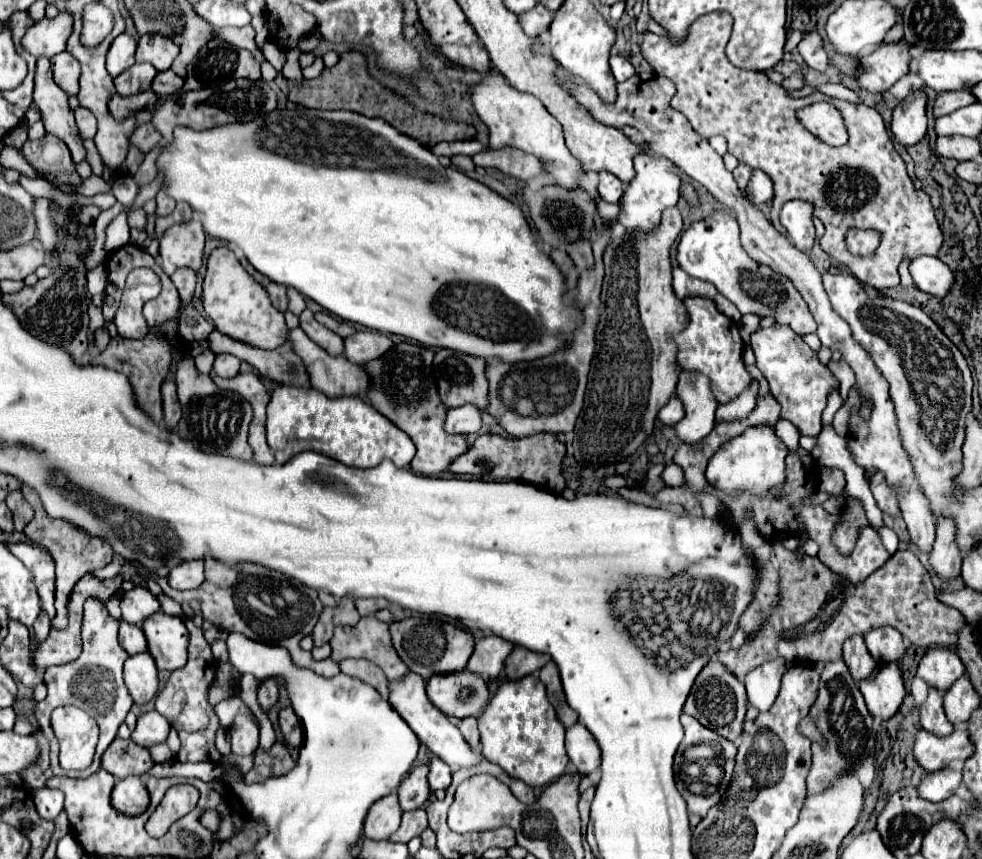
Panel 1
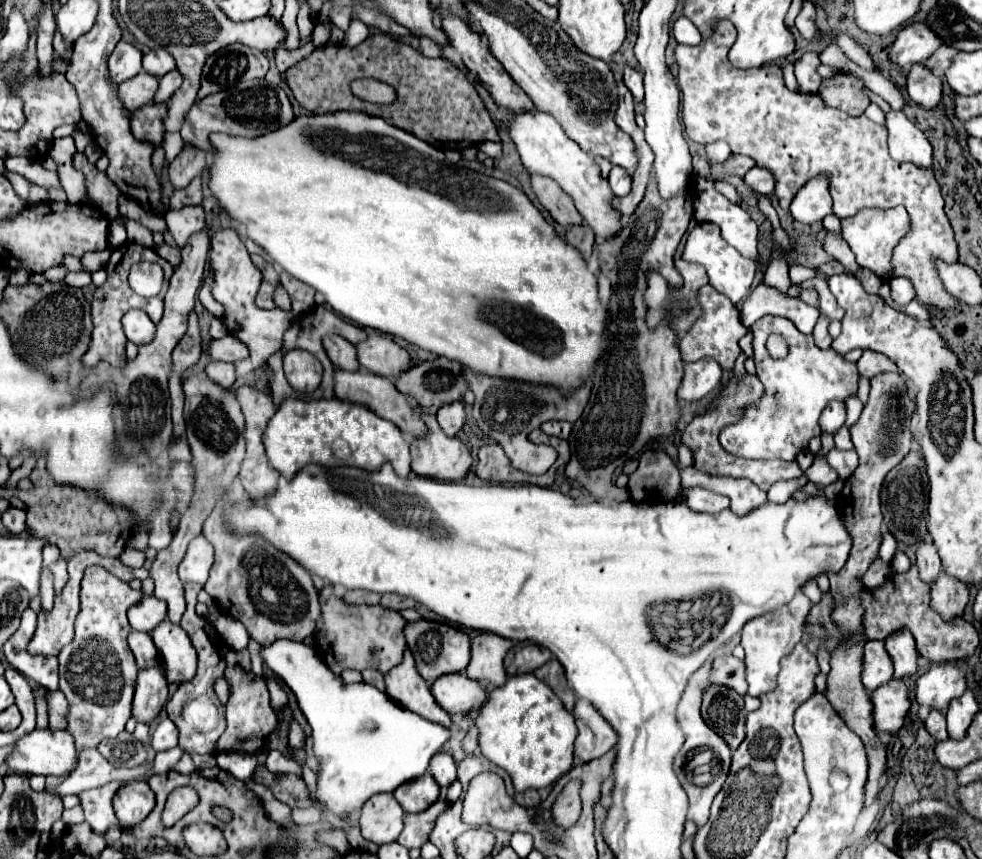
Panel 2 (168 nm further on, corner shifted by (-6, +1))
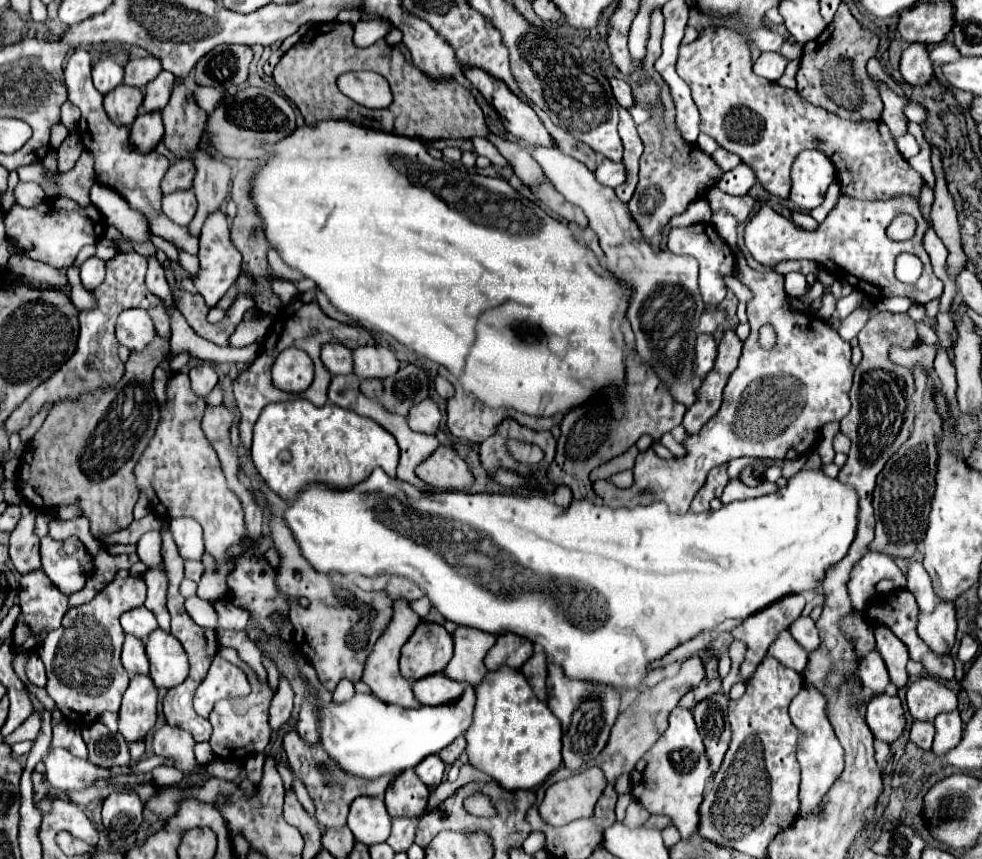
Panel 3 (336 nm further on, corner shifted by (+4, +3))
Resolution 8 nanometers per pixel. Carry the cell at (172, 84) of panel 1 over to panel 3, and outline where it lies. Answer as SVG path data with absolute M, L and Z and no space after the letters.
M163 70L155 80L151 80L145 86L145 100L143 100L143 110L153 112L153 110L163 110L169 102L169 96L173 92L175 76L167 70Z

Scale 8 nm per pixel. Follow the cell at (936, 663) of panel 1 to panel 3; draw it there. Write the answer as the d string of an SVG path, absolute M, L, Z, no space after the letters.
M923 676L909 684L907 706L915 720L933 722L937 714L957 708L957 694L949 690L941 680Z

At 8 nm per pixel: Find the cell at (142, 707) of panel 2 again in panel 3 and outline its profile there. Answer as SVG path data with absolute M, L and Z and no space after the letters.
M131 676L119 710L119 732L127 742L143 738L157 720L157 688L149 676Z

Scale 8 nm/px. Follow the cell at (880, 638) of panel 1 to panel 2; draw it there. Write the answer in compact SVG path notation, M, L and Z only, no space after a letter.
M899 630L889 634L885 638L885 650L889 652L895 664L893 678L905 678L917 672L917 650L915 650L915 640L911 632Z

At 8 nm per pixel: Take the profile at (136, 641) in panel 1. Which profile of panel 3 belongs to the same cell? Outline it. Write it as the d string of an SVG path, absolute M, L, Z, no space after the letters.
M125 636L123 644L123 654L121 654L125 670L133 674L149 674L149 658L145 652L145 642L137 640L135 636Z

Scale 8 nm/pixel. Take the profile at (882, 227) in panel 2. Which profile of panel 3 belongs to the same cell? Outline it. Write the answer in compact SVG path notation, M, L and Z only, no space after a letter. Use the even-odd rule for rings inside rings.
M841 196L837 206L829 212L825 222L815 232L807 232L795 226L791 220L771 210L767 204L763 204L761 210L749 220L745 228L745 246L759 264L769 268L777 266L783 260L813 260L821 264L829 274L833 274L833 270L839 270L841 274L849 274L851 278L859 280L851 284L863 292L865 292L865 284L869 284L877 288L879 298L907 296L917 300L919 304L927 304L933 298L941 296L943 282L933 274L929 256L921 244L925 230L927 230L927 222L923 220L919 212L919 204L913 198L903 196L903 198L871 202L871 200L855 200L855 198ZM899 214L911 214L917 220L915 236L903 242L895 242L885 234L889 222ZM903 252L915 254L923 262L923 274L915 284L903 284L895 278L895 258Z

